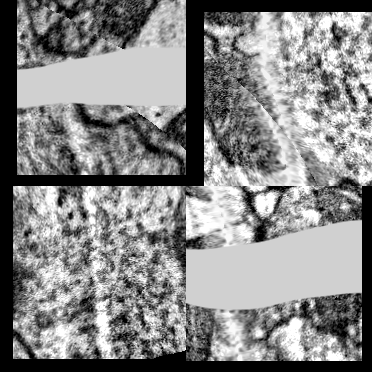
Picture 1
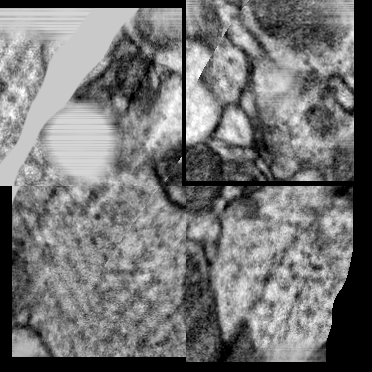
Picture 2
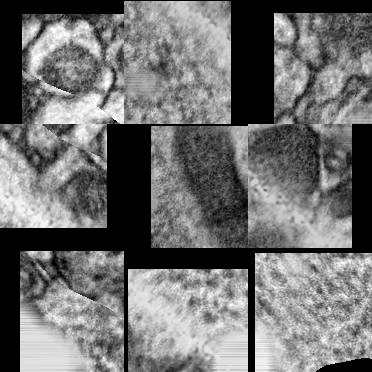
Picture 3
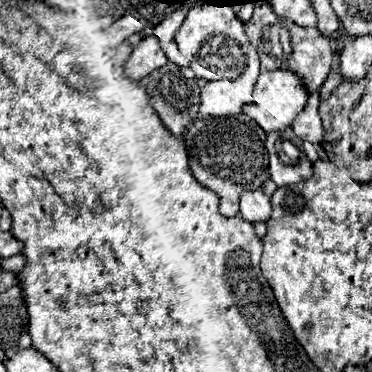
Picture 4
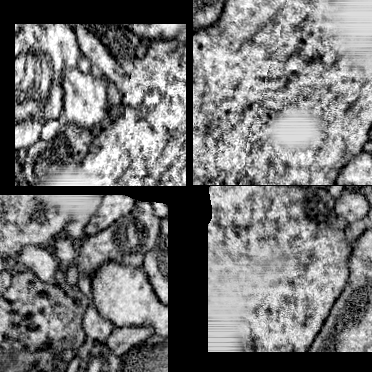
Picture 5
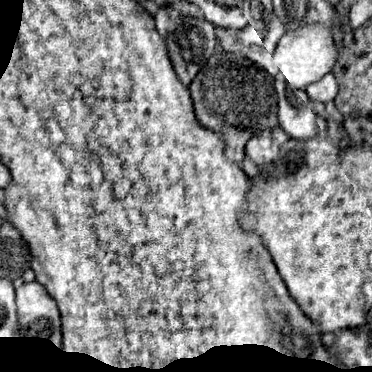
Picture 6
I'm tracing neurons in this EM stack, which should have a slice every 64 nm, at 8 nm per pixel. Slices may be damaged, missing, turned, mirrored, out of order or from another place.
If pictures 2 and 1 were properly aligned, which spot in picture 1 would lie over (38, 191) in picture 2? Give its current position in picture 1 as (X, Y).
(18, 210)

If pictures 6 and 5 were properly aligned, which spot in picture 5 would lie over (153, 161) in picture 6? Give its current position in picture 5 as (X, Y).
(261, 67)

